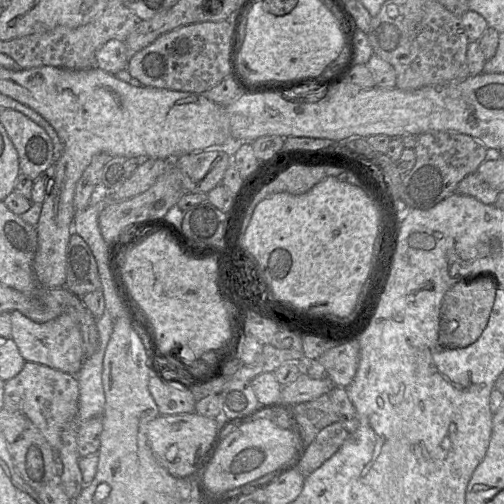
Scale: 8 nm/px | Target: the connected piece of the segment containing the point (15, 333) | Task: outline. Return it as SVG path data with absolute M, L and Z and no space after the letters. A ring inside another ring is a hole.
M16 310L10 312L10 317L10 337L26 362L43 364L71 375L79 372L85 361L84 341L78 325L67 313L43 323L34 322Z

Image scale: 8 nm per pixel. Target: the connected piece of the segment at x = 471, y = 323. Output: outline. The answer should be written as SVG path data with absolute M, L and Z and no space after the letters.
M479 272L465 277L454 284L444 295L441 309L441 346L447 349L464 348L474 343L484 331L493 307L496 285L483 275L492 272Z

